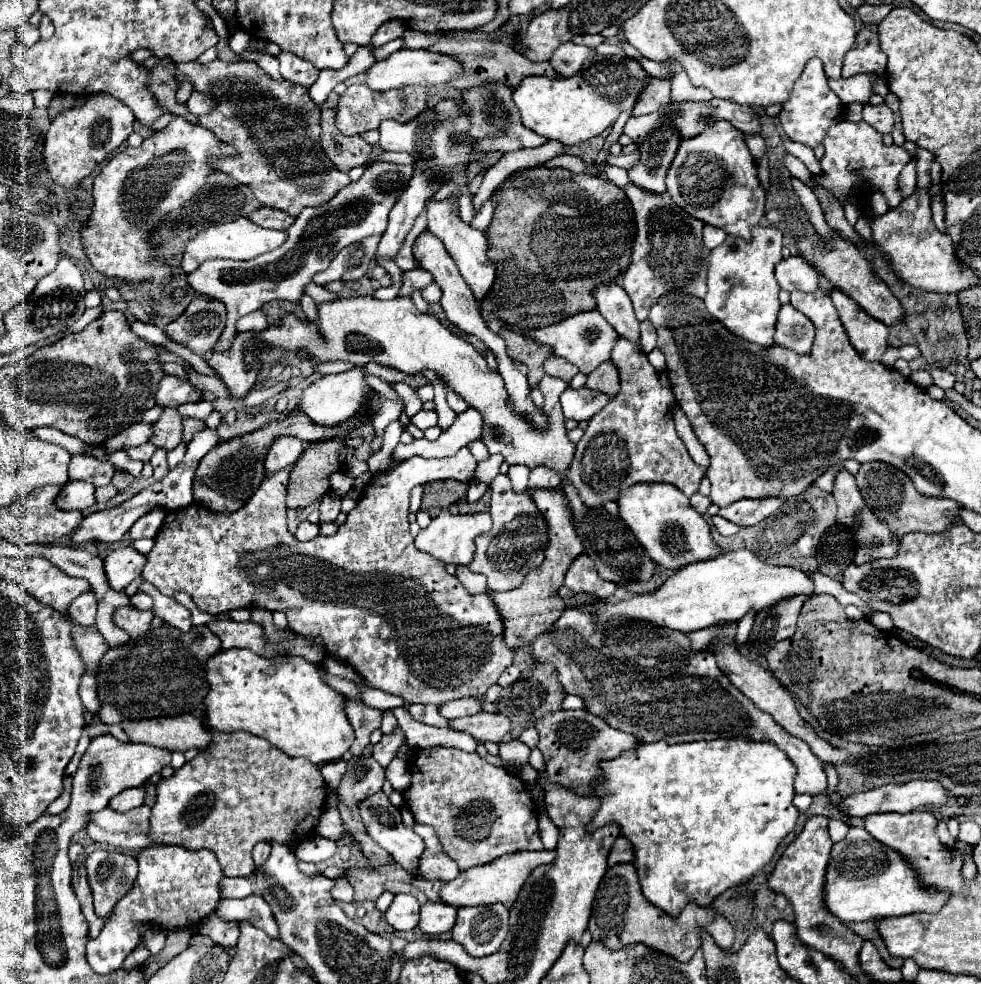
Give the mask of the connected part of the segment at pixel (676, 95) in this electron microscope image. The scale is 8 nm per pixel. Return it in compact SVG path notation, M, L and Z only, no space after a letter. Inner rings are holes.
M663 60L663 66L669 68L671 76L671 100L695 100L695 102L703 102L703 100L711 100L713 94L707 88L695 88L689 82L689 76L683 72L681 64L677 60Z

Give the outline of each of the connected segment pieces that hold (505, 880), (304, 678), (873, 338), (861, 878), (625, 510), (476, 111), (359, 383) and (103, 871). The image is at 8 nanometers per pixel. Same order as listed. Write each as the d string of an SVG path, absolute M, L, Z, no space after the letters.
M543 850L543 852L513 852L507 856L499 856L499 860L487 862L483 866L469 868L461 872L453 882L447 882L441 890L441 900L445 904L451 904L455 908L461 906L475 906L475 904L495 904L501 902L505 908L513 908L519 890L523 888L525 880L533 872L533 868L541 864L551 864L555 860L555 850Z
M221 650L207 662L207 680L211 684L205 696L205 716L217 732L251 732L265 738L271 746L283 750L293 758L307 758L313 764L341 760L351 748L355 734L345 714L345 694L337 692L325 682L325 670L321 664L309 662L301 656L273 656L265 658L251 650Z
M833 290L831 298L853 348L859 350L859 354L865 360L871 360L871 362L881 360L887 350L889 328L883 322L871 318L863 308L859 308L841 290Z
M851 826L847 838L837 842L831 850L825 904L841 922L881 920L889 916L941 910L941 906L951 898L951 892L945 892L945 888L925 886L917 876L919 874L903 854L875 840L865 828Z
M635 484L621 494L623 496L617 500L619 516L631 528L631 532L635 532L635 538L639 544L643 544L643 550L657 566L665 570L677 570L699 560L723 556L723 550L709 534L709 524L689 504L689 498L679 488L671 484Z
M489 84L485 88L473 86L473 88L465 90L463 102L471 108L471 128L469 128L467 136L471 136L475 140L471 160L477 160L479 154L485 154L491 150L511 152L511 150L519 150L519 148L535 148L535 146L541 146L547 142L545 136L539 136L521 124L519 112L511 100L511 92L513 92L511 88L501 86L501 84Z
M355 366L347 372L339 372L339 374L329 374L329 376L323 376L319 378L317 382L313 382L301 396L301 402L299 402L299 408L317 424L323 424L323 426L335 426L335 424L341 424L345 422L347 418L355 416L363 406L365 406L365 400L369 398L369 392L371 392L371 386L367 384L365 380L365 368L363 366Z
M95 850L87 856L85 866L95 900L95 912L103 916L131 890L137 876L137 860L121 852Z

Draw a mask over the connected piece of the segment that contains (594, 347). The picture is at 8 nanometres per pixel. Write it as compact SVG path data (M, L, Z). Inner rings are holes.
M597 310L575 314L575 316L559 322L559 324L529 330L527 336L541 342L541 344L551 346L557 356L575 364L579 368L579 372L583 372L585 375L593 372L601 362L611 358L611 348L615 346L615 340L619 340L617 332L611 328L611 324L607 324L607 320L603 320L603 316L599 316Z

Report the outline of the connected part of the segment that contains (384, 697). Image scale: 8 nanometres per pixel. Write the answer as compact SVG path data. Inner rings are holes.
M365 688L361 690L361 698L363 702L367 702L371 708L397 708L404 705L404 700L399 695L387 694L383 690L377 690L377 688Z

